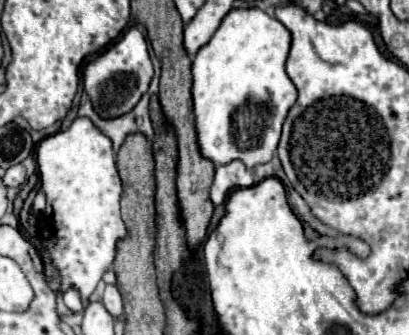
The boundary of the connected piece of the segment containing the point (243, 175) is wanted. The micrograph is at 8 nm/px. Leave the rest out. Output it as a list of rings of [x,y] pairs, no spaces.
[[[232,161],[228,165],[216,167],[216,177],[210,189],[210,199],[214,205],[222,205],[232,191],[246,189],[252,185],[254,185],[252,173],[240,161]]]

